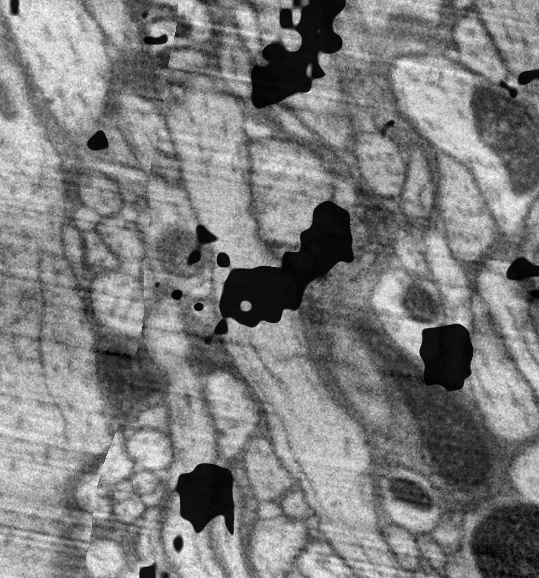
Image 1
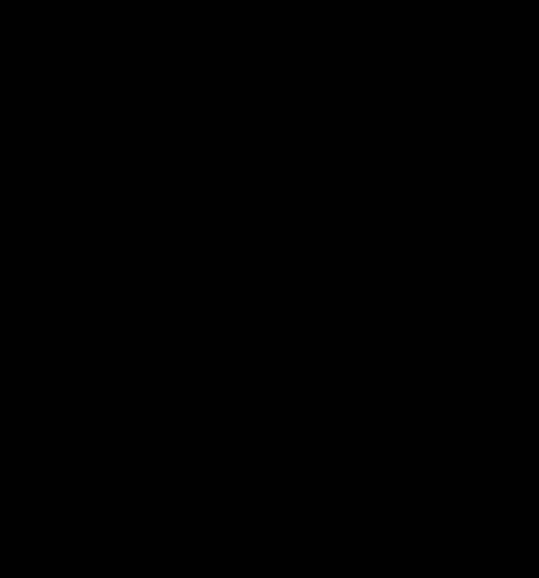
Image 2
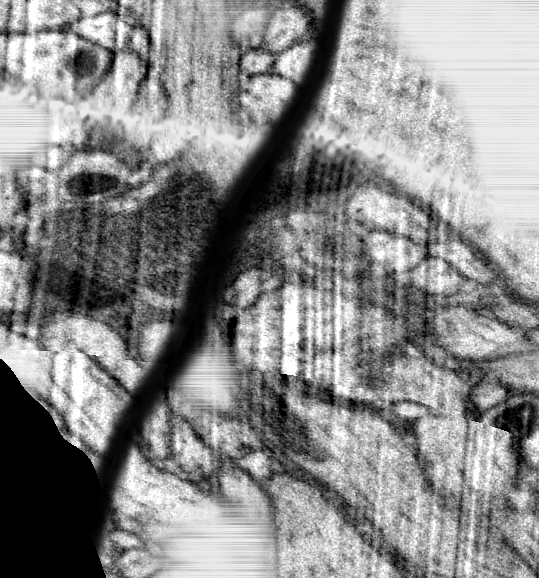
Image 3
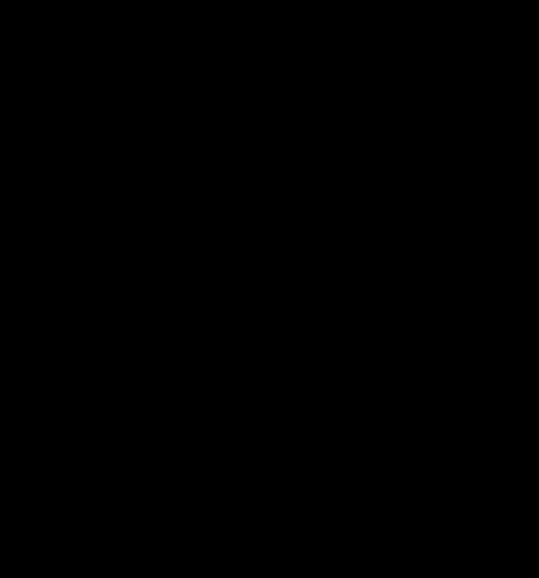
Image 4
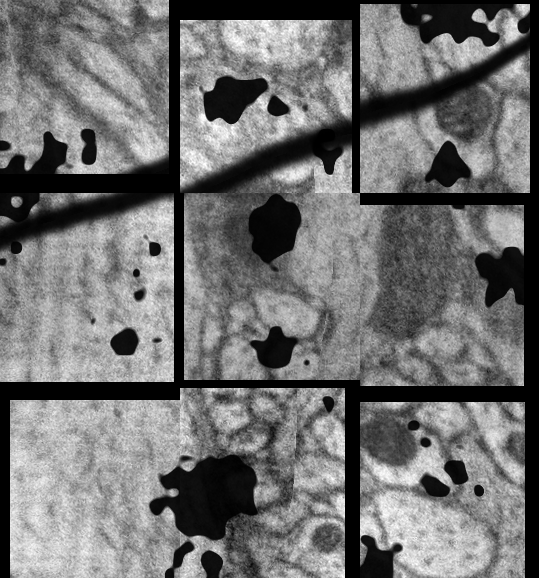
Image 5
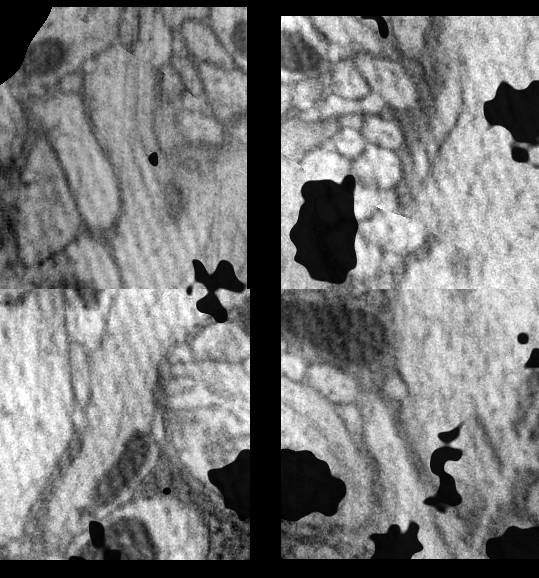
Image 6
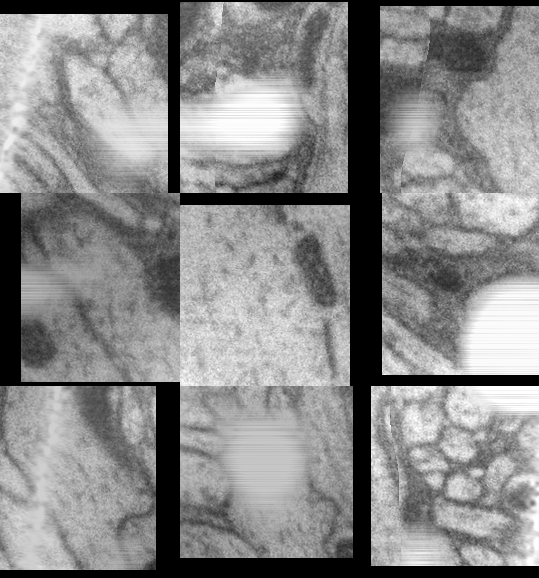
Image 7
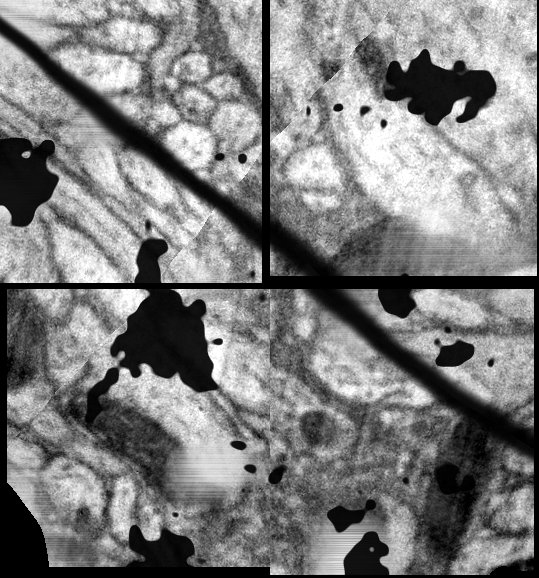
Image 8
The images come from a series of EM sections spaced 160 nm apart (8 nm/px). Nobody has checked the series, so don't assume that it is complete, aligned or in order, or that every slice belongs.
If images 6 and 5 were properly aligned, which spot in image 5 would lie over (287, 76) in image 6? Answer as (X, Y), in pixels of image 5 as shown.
(378, 410)

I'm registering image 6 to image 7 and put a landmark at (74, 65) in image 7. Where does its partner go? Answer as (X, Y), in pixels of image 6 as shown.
(98, 245)

